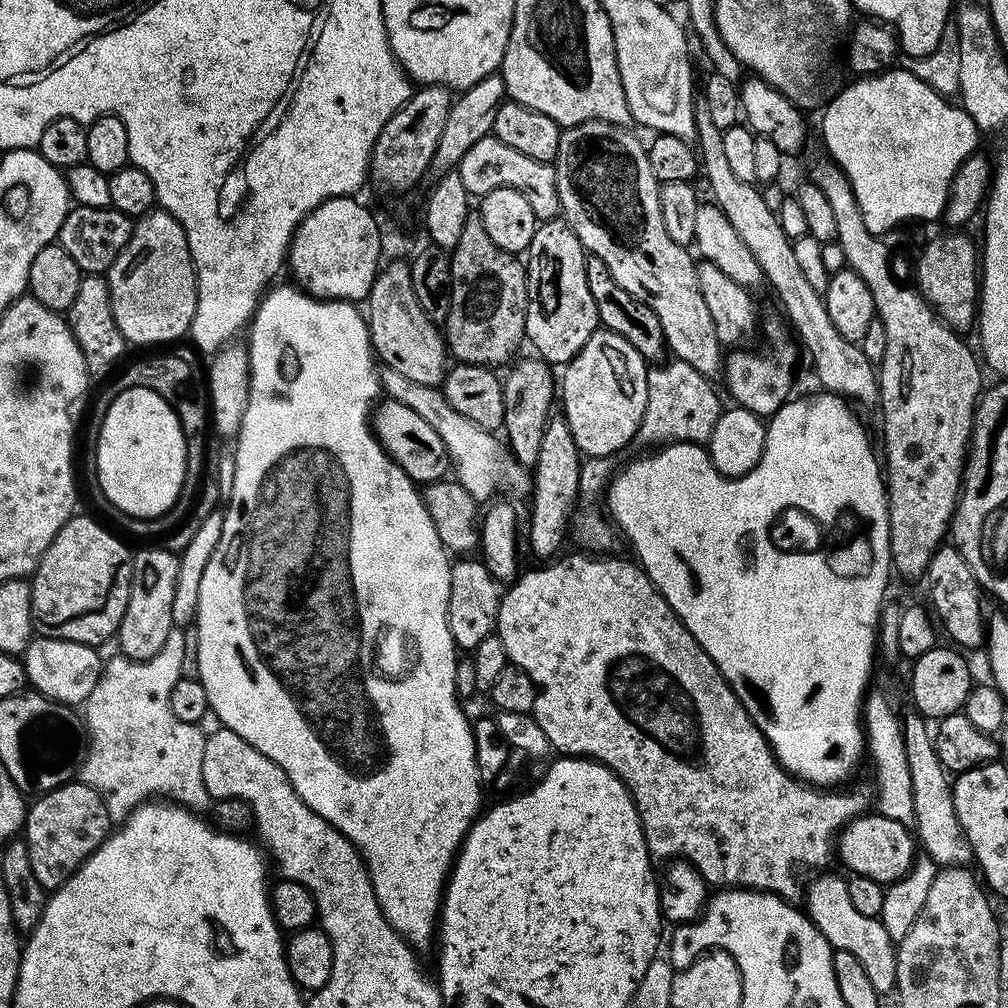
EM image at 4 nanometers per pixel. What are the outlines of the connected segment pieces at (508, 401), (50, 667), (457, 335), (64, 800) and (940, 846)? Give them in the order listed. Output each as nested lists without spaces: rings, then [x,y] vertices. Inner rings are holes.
[[[539,358],[531,359],[517,359],[507,369],[507,371],[509,370],[508,377],[505,375],[502,380],[504,385],[504,426],[502,432],[503,435],[508,435],[506,448],[507,451],[508,448],[512,451],[511,459],[515,463],[525,466],[534,466],[538,460],[542,430],[554,412],[552,399],[555,401],[558,396],[557,381],[555,379],[552,381],[553,369]]]
[[[36,636],[29,642],[22,657],[27,683],[41,696],[48,696],[57,704],[83,705],[102,675],[102,656],[96,652],[99,651],[90,644]]]
[[[479,214],[468,215],[466,226],[462,226],[462,234],[458,237],[458,246],[451,249],[450,255],[452,293],[442,335],[451,359],[461,364],[507,365],[517,355],[516,347],[526,340],[524,319],[528,305],[528,273],[525,265],[521,261],[519,264],[513,253],[502,250],[494,238],[486,234],[486,226]]]
[[[79,782],[63,784],[35,797],[28,804],[22,838],[30,854],[34,878],[45,890],[61,888],[100,848],[113,831],[114,823],[98,792]]]
[[[915,710],[903,713],[900,725],[904,735],[904,749],[910,766],[914,794],[914,830],[923,851],[938,866],[964,866],[972,860],[972,847],[964,837],[958,814],[954,810],[952,780],[936,753],[936,742],[929,721]]]

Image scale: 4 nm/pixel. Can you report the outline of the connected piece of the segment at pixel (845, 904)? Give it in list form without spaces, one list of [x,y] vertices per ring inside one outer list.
[[[824,870],[813,876],[816,877],[809,884],[807,881],[802,904],[814,926],[818,926],[826,942],[830,942],[835,951],[854,954],[854,958],[862,962],[866,975],[870,977],[870,983],[874,985],[874,990],[882,994],[891,993],[896,987],[898,978],[897,941],[890,938],[886,926],[879,918],[861,914],[853,905],[848,881],[843,875],[835,876],[832,870]]]

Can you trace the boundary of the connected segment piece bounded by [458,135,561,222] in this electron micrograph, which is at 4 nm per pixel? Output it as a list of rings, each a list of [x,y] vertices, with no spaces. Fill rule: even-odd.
[[[490,135],[474,142],[474,146],[470,146],[470,150],[463,155],[458,171],[469,197],[483,198],[490,190],[513,188],[526,198],[526,202],[530,202],[537,221],[554,220],[561,215],[555,163],[526,158],[526,154],[518,154],[518,150],[506,146],[506,142],[496,136]]]

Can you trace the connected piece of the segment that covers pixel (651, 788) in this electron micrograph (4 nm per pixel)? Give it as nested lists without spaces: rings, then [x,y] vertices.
[[[616,554],[579,555],[561,555],[540,566],[544,568],[536,568],[533,572],[525,571],[517,575],[516,579],[507,585],[500,598],[495,635],[500,637],[502,646],[506,646],[509,661],[526,670],[526,674],[530,674],[534,682],[536,697],[531,716],[535,718],[557,753],[597,760],[627,786],[632,801],[636,803],[636,813],[644,831],[644,841],[653,857],[689,860],[710,886],[752,888],[756,892],[772,892],[789,902],[799,901],[802,896],[802,880],[800,884],[800,876],[796,871],[804,867],[816,868],[812,870],[824,870],[829,867],[828,859],[831,856],[833,859],[834,841],[840,829],[848,821],[865,815],[873,807],[873,789],[869,785],[867,788],[864,784],[856,784],[853,788],[845,787],[843,790],[825,790],[820,786],[809,786],[791,772],[787,772],[772,753],[772,746],[762,734],[762,730],[758,730],[758,726],[734,694],[732,685],[725,680],[716,663],[710,658],[710,654],[706,654],[706,650],[698,646],[694,634],[686,630],[678,614],[674,614],[670,602],[662,598],[662,594],[656,589],[654,582],[650,582],[650,578],[639,563],[631,559],[619,560]]]

